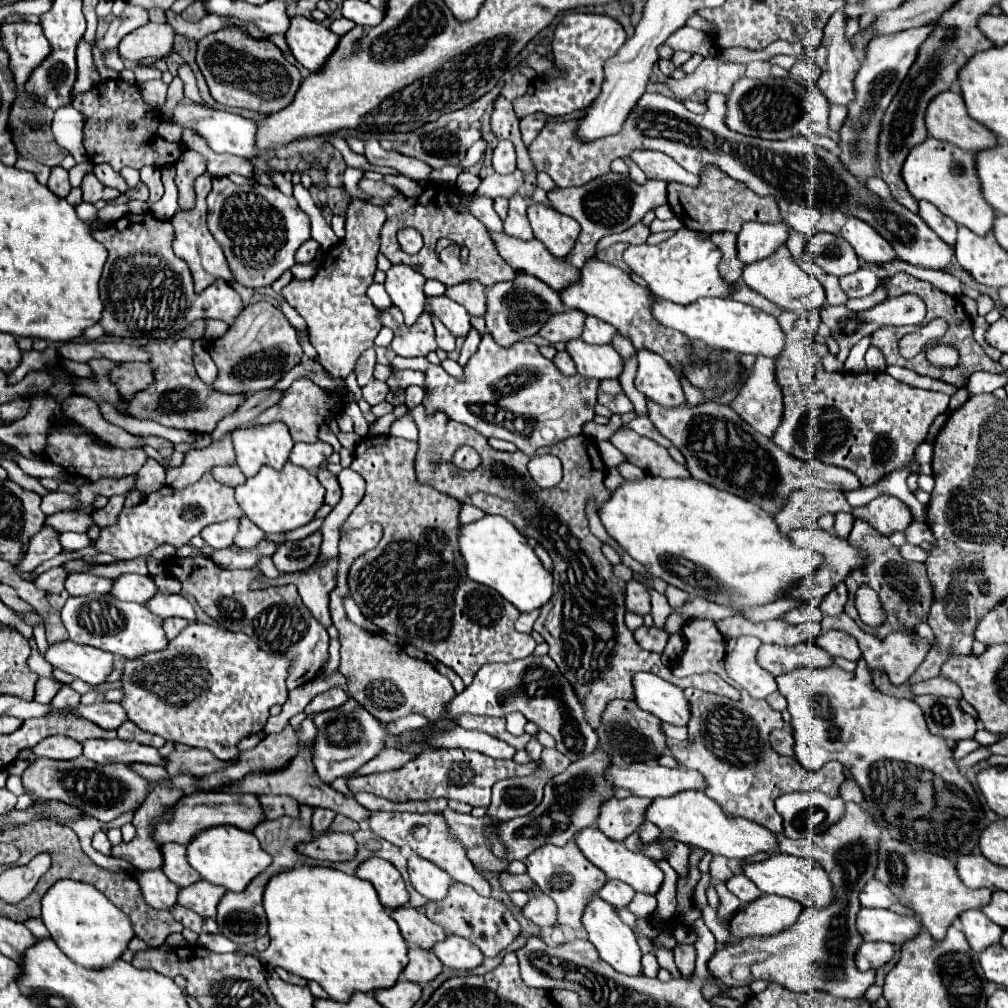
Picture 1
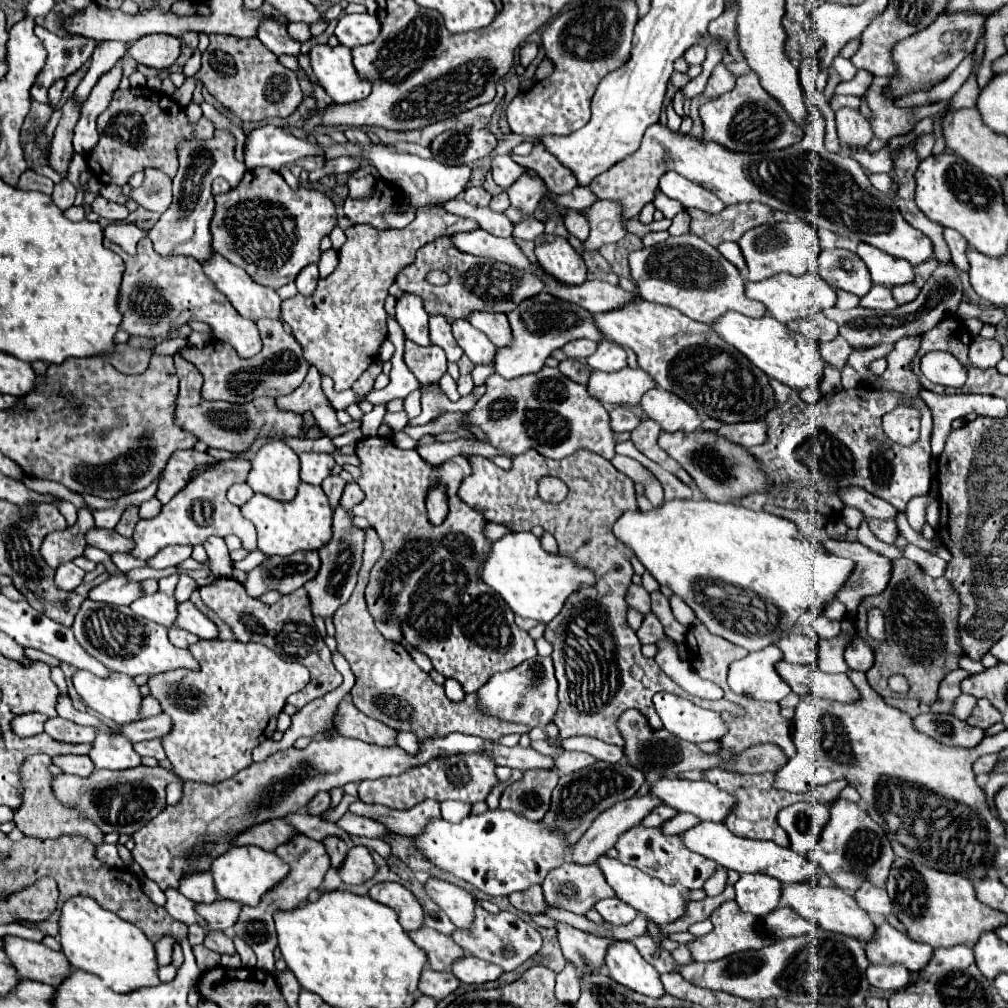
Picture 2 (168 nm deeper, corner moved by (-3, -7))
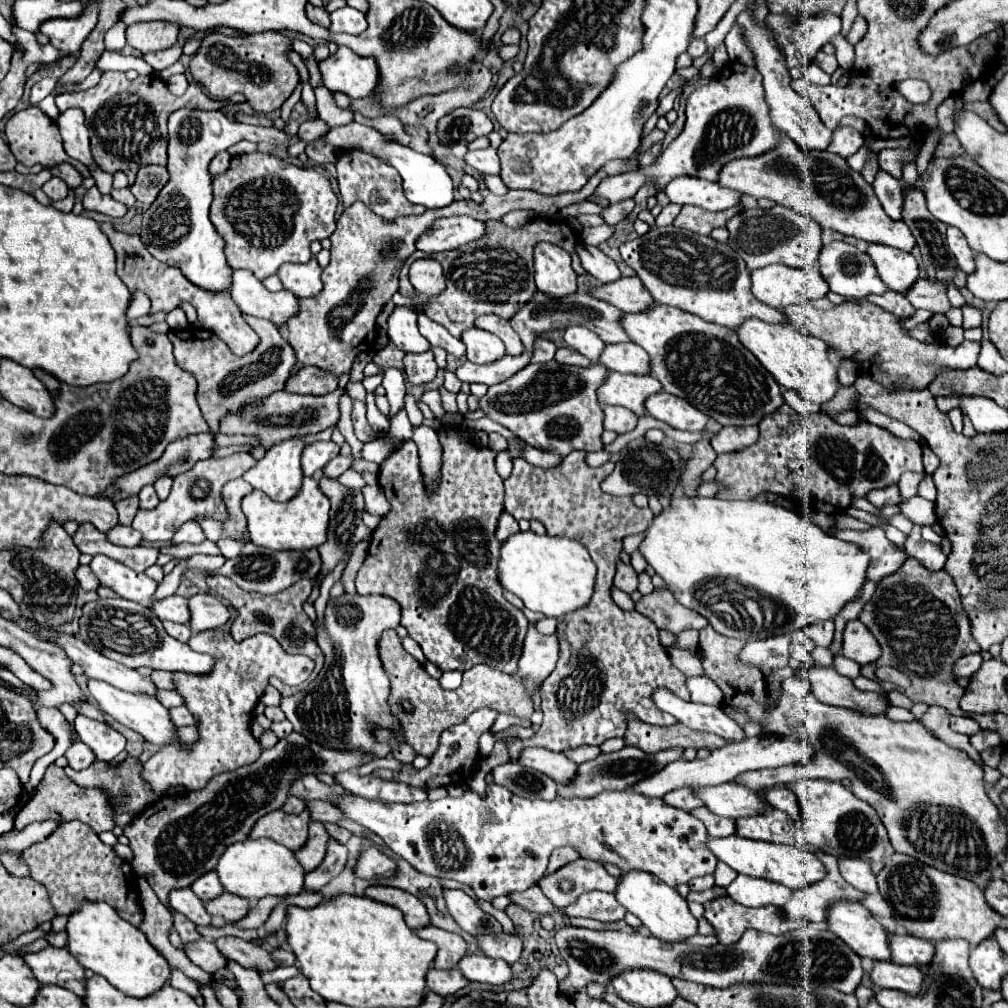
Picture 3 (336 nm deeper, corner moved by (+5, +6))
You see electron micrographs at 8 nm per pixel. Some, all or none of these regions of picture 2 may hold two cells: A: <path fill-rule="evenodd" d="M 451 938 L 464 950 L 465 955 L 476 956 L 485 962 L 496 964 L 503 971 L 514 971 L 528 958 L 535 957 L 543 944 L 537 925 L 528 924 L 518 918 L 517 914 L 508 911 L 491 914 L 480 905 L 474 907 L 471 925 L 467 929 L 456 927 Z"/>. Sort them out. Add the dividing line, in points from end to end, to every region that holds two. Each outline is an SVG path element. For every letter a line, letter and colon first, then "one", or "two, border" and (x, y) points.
A: one

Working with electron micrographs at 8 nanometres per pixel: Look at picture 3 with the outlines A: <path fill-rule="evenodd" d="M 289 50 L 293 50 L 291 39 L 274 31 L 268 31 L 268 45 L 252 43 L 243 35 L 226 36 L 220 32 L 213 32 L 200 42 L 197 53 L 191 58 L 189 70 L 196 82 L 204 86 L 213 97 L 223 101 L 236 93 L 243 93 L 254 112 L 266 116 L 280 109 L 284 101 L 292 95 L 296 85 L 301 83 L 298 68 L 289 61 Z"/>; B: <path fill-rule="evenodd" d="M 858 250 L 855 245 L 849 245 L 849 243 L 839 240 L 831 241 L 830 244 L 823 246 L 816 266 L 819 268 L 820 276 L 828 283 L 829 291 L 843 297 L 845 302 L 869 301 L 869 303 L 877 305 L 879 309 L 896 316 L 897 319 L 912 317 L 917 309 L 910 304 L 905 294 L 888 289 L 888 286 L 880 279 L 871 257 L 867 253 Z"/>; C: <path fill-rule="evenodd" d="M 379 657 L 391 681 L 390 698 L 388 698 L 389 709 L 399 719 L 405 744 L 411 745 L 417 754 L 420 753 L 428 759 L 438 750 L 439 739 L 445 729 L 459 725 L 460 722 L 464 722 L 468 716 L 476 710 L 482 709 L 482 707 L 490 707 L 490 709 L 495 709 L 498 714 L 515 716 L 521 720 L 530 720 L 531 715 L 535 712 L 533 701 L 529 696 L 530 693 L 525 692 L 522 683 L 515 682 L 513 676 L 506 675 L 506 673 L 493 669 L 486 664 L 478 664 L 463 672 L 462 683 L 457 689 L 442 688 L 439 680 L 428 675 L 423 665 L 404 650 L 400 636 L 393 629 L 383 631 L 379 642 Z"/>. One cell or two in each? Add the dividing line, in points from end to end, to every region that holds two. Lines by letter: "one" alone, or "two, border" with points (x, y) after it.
A: one
B: two, border (888, 289), (880, 294), (869, 294), (864, 299)
C: one

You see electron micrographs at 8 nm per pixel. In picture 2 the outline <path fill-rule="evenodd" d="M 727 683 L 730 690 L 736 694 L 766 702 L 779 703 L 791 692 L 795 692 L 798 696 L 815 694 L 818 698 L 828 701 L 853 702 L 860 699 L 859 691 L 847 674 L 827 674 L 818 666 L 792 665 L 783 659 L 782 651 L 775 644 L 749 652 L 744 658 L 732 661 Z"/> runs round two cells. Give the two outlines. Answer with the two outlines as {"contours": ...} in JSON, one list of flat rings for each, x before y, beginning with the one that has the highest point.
{"contours":[[[775,644,749,652,744,658,732,661,727,675,728,687,741,696,779,703,791,694,790,686,775,670,780,660,783,660,782,651]],[[784,659,776,662,775,670,780,678,798,696,815,694,828,701,853,702,860,699,859,691,847,674,827,674,817,666,792,665]]]}

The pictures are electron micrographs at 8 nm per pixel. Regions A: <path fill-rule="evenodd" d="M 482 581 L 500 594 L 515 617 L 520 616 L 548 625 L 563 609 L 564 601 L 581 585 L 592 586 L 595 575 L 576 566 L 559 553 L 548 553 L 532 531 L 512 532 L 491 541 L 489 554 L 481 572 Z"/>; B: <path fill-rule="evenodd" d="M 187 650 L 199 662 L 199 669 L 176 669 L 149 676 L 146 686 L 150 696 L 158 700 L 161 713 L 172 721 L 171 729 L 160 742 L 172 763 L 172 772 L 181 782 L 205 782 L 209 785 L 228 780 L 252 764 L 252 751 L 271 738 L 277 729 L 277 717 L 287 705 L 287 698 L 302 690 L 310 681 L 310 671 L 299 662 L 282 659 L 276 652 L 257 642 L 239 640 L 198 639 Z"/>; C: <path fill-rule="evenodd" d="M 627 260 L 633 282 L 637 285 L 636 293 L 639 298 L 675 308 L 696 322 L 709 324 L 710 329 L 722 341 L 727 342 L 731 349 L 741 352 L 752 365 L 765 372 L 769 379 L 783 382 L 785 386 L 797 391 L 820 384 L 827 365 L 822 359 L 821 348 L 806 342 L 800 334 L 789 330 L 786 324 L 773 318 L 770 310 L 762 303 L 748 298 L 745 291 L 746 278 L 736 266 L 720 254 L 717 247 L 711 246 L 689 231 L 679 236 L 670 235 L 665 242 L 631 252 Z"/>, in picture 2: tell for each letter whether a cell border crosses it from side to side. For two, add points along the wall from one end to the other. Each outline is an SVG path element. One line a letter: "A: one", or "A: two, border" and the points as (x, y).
A: one
B: one
C: two, border (766, 308), (764, 314), (759, 317), (727, 310), (709, 324)

